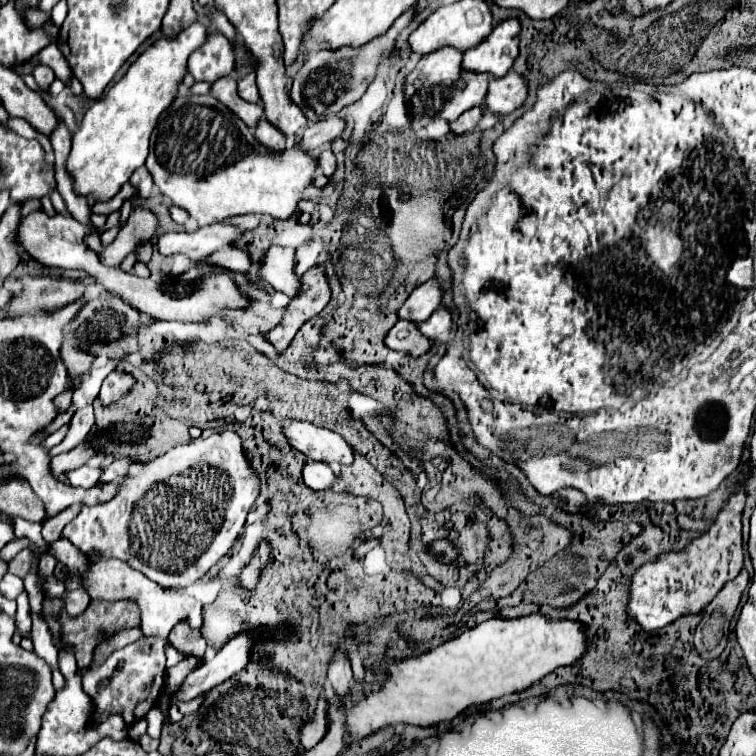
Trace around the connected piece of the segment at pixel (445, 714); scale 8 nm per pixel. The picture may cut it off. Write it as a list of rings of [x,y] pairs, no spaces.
[[[532,613],[518,619],[500,619],[500,617],[488,619],[476,625],[474,629],[462,633],[460,637],[432,649],[430,653],[404,659],[402,663],[388,665],[388,679],[380,693],[364,695],[364,699],[352,703],[350,701],[342,703],[340,699],[336,699],[340,707],[340,715],[346,721],[350,739],[354,741],[360,741],[368,733],[390,727],[394,723],[430,727],[442,721],[452,721],[472,705],[482,705],[496,697],[526,691],[554,669],[562,665],[574,665],[578,659],[586,655],[588,641],[590,641],[586,631],[588,631],[586,623],[582,623],[580,619],[550,619],[542,613]]]

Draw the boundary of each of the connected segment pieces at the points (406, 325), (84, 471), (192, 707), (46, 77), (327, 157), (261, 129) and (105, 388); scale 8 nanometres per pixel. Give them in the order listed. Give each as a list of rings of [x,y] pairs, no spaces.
[[[398,321],[388,337],[386,337],[386,345],[390,349],[402,349],[408,351],[410,355],[424,355],[430,351],[430,341],[426,341],[426,337],[422,337],[422,333],[418,333],[418,323],[414,321]]]
[[[82,465],[78,469],[72,469],[72,471],[66,471],[66,477],[70,481],[70,485],[74,487],[84,487],[84,489],[90,489],[94,487],[98,481],[100,481],[100,475],[102,475],[102,467],[92,467],[92,465]]]
[[[200,695],[194,701],[174,701],[174,703],[178,705],[178,709],[180,709],[182,715],[192,715],[192,713],[196,713],[204,705],[204,701],[206,701],[206,697]]]
[[[38,65],[38,67],[32,71],[32,75],[36,77],[36,83],[38,83],[38,87],[40,87],[42,93],[48,91],[48,85],[56,79],[54,71],[52,71],[50,67],[44,67],[44,65]]]
[[[326,149],[326,151],[322,151],[320,155],[318,155],[318,169],[324,173],[324,175],[332,175],[332,173],[336,173],[336,157],[334,157],[334,153],[330,151],[330,149]]]
[[[264,117],[258,123],[254,135],[266,147],[274,147],[274,149],[284,149],[286,147],[286,137],[282,137],[282,133],[278,133],[278,129],[274,129],[274,125],[270,125],[270,121],[266,121]]]
[[[114,369],[102,383],[102,389],[98,393],[98,401],[102,407],[110,407],[120,397],[128,395],[130,389],[136,385],[136,377],[132,373],[126,373],[122,369]]]

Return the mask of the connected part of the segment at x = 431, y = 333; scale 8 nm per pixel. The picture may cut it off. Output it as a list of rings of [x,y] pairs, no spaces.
[[[438,307],[430,315],[430,319],[420,323],[420,331],[432,341],[438,341],[442,335],[446,335],[450,327],[452,327],[452,311],[448,307]]]

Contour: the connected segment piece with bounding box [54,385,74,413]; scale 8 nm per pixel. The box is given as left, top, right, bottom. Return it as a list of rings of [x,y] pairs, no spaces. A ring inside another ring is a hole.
[[[70,385],[70,389],[66,389],[66,393],[60,393],[56,399],[54,399],[54,405],[60,413],[68,411],[68,407],[72,405],[72,395],[74,395],[74,387]]]

